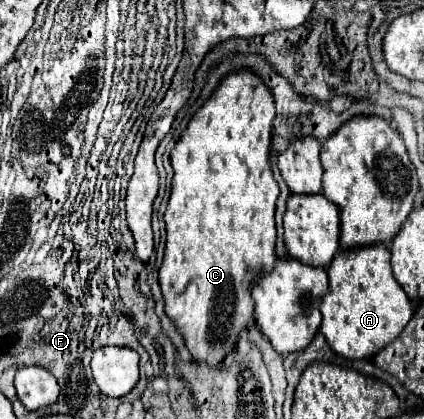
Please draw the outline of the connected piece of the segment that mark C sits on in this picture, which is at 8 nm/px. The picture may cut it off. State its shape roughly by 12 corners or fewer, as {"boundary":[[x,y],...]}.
{"boundary":[[264,82],[172,150],[164,312],[218,368],[276,266]]}

